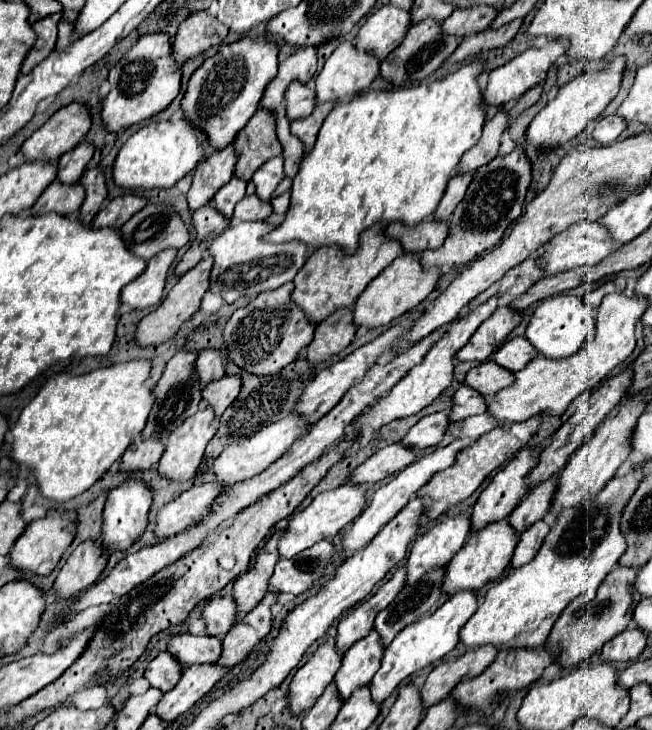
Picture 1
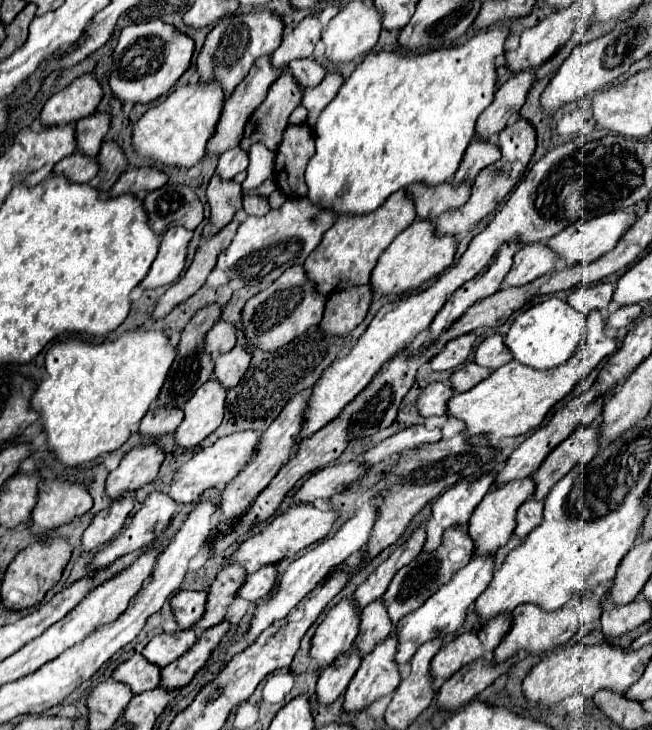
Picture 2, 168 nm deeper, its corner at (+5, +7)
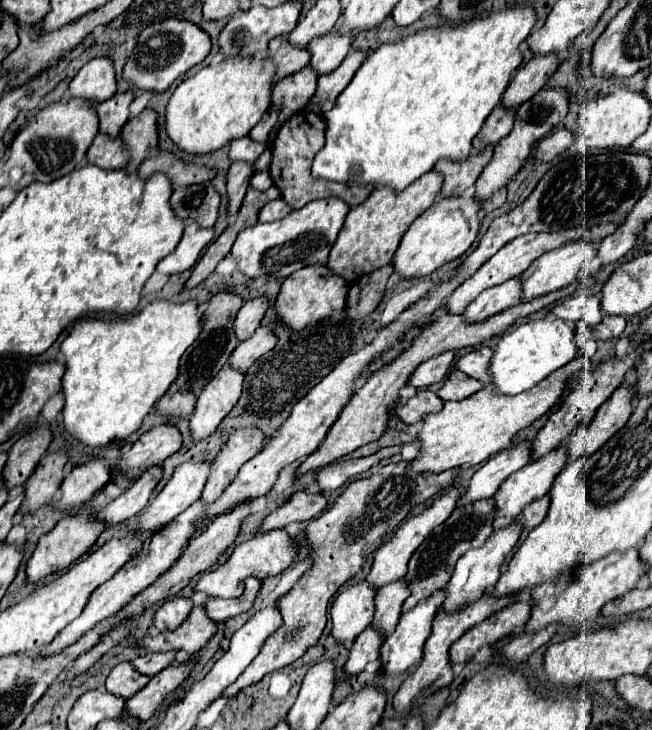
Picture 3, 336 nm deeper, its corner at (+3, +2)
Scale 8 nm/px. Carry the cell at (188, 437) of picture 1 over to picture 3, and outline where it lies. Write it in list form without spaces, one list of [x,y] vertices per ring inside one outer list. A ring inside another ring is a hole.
[[[224,365],[220,373],[204,387],[190,417],[190,431],[196,441],[216,431],[220,421],[232,411],[242,393],[244,375],[232,365]]]

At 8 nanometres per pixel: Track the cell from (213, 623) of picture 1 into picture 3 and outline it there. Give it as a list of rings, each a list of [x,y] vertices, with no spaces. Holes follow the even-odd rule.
[[[174,597],[168,599],[152,617],[152,623],[158,631],[172,631],[176,627],[180,627],[184,623],[184,617],[188,617],[188,613],[192,611],[194,603],[192,599],[186,597]]]

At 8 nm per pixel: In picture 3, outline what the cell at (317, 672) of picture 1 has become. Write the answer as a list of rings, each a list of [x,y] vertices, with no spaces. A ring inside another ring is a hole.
[[[366,579],[354,583],[336,597],[330,615],[334,623],[332,637],[338,643],[356,639],[372,623],[374,597],[376,597],[376,587],[370,585]]]

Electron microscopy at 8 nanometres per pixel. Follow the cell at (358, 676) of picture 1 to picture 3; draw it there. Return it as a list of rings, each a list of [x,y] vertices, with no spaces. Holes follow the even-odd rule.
[[[402,579],[378,589],[376,613],[374,613],[372,625],[380,629],[382,635],[390,635],[396,629],[398,619],[402,615],[402,603],[408,599],[408,595],[410,595],[410,589]]]

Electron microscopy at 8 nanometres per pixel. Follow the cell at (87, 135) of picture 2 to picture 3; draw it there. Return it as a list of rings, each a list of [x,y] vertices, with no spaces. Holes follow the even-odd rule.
[[[126,91],[126,93],[116,93],[112,99],[98,103],[96,111],[100,117],[100,131],[112,133],[112,137],[116,137],[130,117],[128,107],[132,101],[134,101],[134,93]]]

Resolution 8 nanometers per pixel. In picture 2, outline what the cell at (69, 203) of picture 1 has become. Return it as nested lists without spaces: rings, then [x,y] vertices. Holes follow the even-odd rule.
[[[70,154],[64,160],[60,160],[54,170],[54,176],[66,176],[70,182],[76,184],[88,184],[98,174],[98,162],[96,158],[86,158],[82,154]]]

